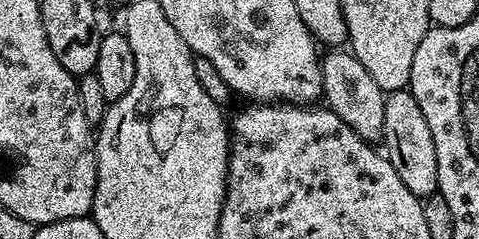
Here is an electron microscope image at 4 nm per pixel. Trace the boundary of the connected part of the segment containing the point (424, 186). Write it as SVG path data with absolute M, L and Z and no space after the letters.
M407 89L388 92L385 101L384 154L388 155L391 165L395 165L395 173L399 173L403 185L407 185L407 189L411 189L417 199L424 201L430 195L438 194L439 161L435 157L435 137L431 137L431 125L427 125L427 117L423 117L419 101L415 101Z

